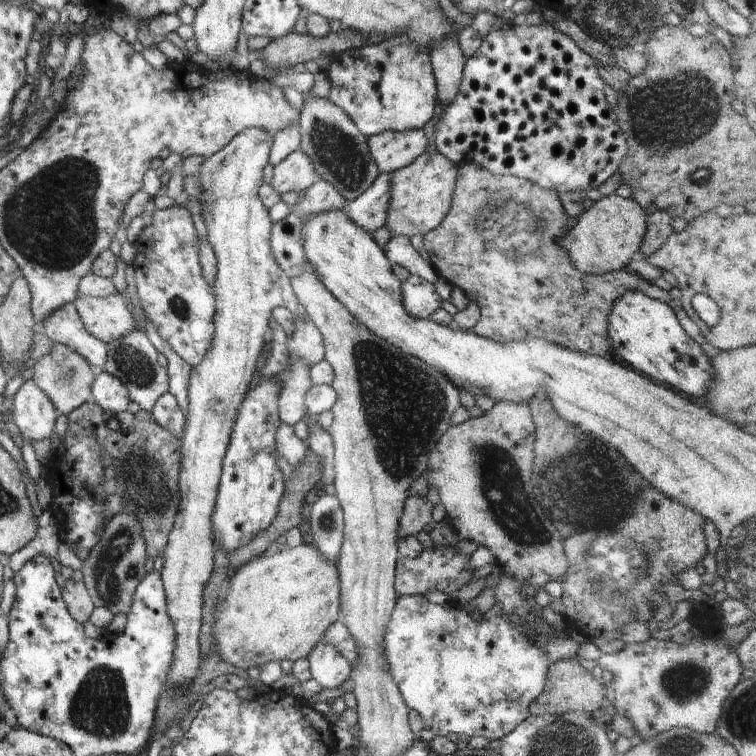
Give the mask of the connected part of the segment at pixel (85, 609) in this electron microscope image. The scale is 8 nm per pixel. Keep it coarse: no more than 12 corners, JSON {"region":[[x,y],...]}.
{"region":[[75,570],[61,588],[68,612],[89,620],[94,604],[82,572]]}

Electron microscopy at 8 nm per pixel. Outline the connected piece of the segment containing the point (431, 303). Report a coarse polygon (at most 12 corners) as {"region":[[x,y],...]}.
{"region":[[416,275],[401,282],[404,308],[429,319],[441,307],[434,285]]}

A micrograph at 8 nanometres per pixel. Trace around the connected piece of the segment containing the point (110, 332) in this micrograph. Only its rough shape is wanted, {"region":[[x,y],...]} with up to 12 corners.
{"region":[[125,292],[78,295],[88,334],[105,343],[135,328]]}

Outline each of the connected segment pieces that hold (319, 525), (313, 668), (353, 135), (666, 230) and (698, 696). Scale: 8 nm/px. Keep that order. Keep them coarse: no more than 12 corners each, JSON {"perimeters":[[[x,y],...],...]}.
{"perimeters":[[[336,495],[310,507],[316,550],[336,562],[343,544],[343,510]],[[316,644],[311,676],[334,690],[351,676],[350,663],[332,644]],[[302,94],[299,149],[353,201],[380,173],[328,96]],[[664,210],[647,215],[639,256],[652,256],[675,231]],[[649,637],[597,663],[640,740],[715,733],[741,681],[710,639]]]}

